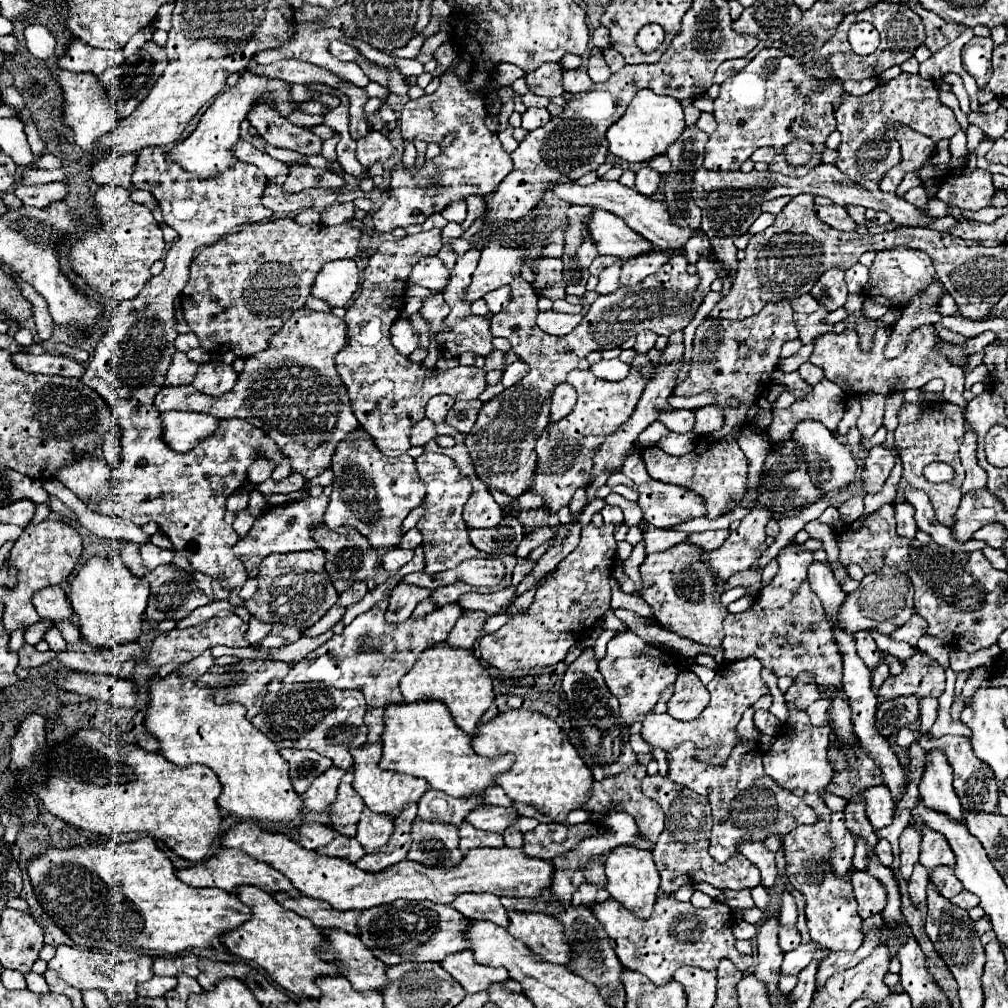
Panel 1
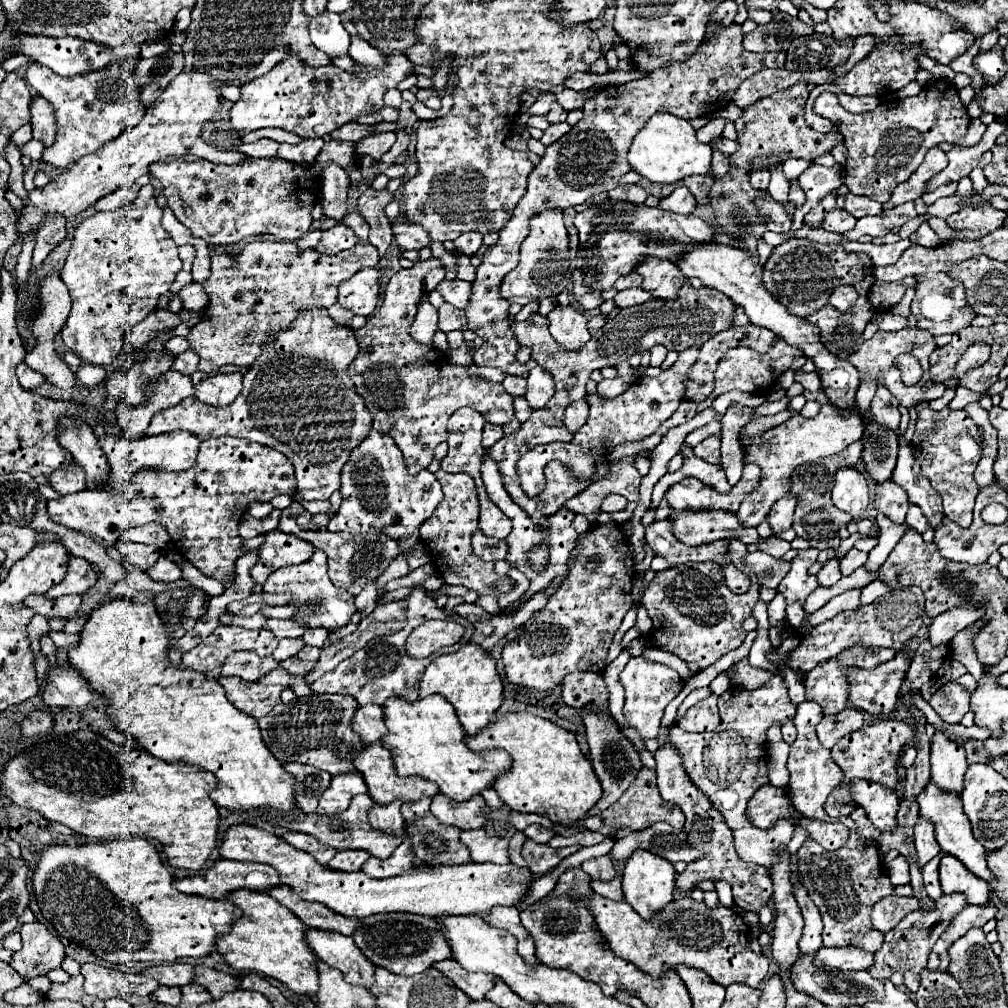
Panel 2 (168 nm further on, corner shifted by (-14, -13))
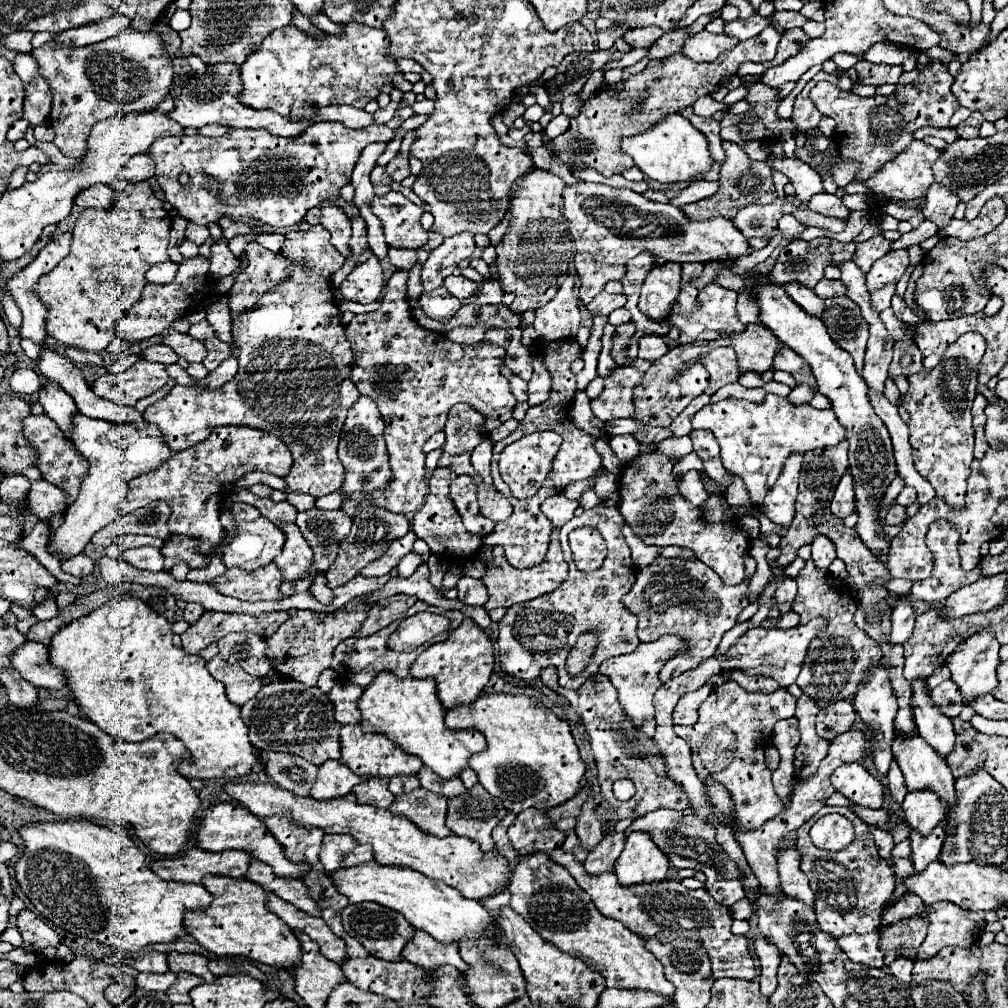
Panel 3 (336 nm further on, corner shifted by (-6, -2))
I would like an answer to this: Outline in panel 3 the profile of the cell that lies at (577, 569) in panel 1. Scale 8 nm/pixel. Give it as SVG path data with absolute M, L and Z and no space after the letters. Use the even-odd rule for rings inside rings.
M598 504L590 510L584 510L582 516L574 516L562 530L560 530L560 542L566 556L566 562L570 564L570 576L568 580L554 592L538 596L530 602L514 604L506 610L504 618L500 620L500 636L498 636L498 652L500 652L500 666L506 674L516 676L520 680L534 680L540 676L540 670L546 666L556 666L560 676L560 686L578 690L580 684L592 678L604 658L612 658L616 654L627 654L635 650L640 644L636 631L636 618L626 612L620 604L622 596L630 592L632 584L636 582L636 568L630 558L630 548L624 542L622 526L624 516L618 512L618 508L608 508L606 504ZM578 526L594 526L604 536L608 544L608 556L604 560L604 566L596 572L580 572L574 564L572 552L568 548L568 534ZM588 630L598 632L600 646L596 650L596 656L592 658L592 664L585 668L578 678L568 676L566 672L566 658L568 648L576 642L576 638Z

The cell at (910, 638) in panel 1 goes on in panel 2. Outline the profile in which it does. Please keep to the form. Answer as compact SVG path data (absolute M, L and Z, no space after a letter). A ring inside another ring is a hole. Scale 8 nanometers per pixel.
M970 603L968 607L954 607L950 611L944 611L932 621L928 629L928 641L932 643L932 647L950 643L958 631L966 629L968 625L978 621L982 615L984 615L982 607L972 607Z

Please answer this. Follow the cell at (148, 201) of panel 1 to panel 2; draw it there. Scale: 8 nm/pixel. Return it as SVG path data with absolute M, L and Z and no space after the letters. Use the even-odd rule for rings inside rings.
M164 207L164 215L162 215L162 227L170 233L170 237L174 239L176 245L186 245L192 241L192 233L174 217L170 207Z

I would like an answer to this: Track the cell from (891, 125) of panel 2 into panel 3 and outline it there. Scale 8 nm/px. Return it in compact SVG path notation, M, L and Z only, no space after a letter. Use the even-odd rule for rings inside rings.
M930 58L926 68L920 70L920 76L912 84L898 84L896 92L890 96L872 96L872 98L860 98L852 92L840 90L838 86L830 82L818 82L810 98L814 106L820 110L820 114L834 118L836 130L834 130L834 142L838 144L838 150L844 158L856 160L862 164L860 172L856 174L856 182L866 182L868 176L876 174L878 168L882 168L888 160L898 156L912 140L914 132L922 126L936 126L946 128L952 114L960 108L956 104L950 86L952 76L940 60Z

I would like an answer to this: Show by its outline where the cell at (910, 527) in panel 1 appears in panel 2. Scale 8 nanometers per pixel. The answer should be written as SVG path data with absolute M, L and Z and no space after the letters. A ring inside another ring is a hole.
M910 505L908 515L906 515L906 523L908 523L914 531L918 531L920 535L928 529L928 521L926 521L924 513L920 511L920 507L916 507L916 505Z

